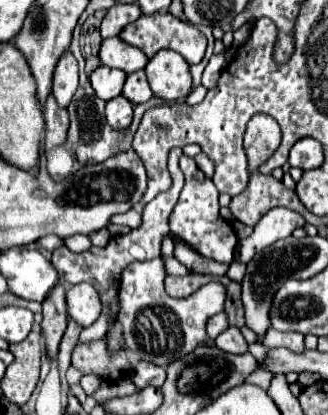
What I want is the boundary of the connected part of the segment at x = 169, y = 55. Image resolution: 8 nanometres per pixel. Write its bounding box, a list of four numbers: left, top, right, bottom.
[145,50,191,100]

